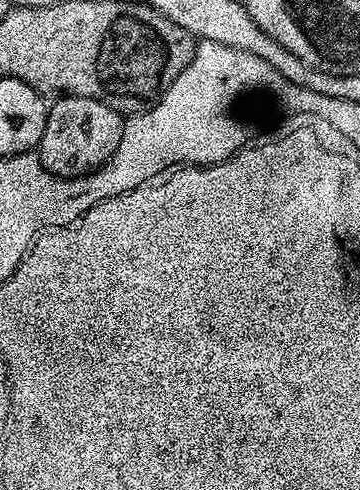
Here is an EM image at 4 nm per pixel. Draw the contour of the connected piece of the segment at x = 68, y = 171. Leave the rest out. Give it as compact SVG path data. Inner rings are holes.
M79 95L55 98L49 104L42 140L36 148L38 160L46 171L65 179L88 175L108 162L112 153L116 153L123 122L123 116L119 112L95 99Z

